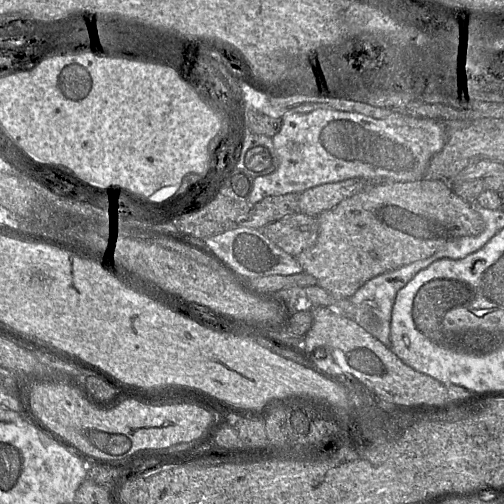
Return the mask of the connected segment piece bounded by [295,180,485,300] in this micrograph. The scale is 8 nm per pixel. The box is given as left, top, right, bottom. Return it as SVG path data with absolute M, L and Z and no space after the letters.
M443 180L371 181L362 192L317 216L317 222L316 243L295 258L304 272L315 277L317 285L337 300L351 298L367 281L380 274L429 258L447 243L462 237L478 236L485 229L485 223L473 204L457 196L449 183Z

